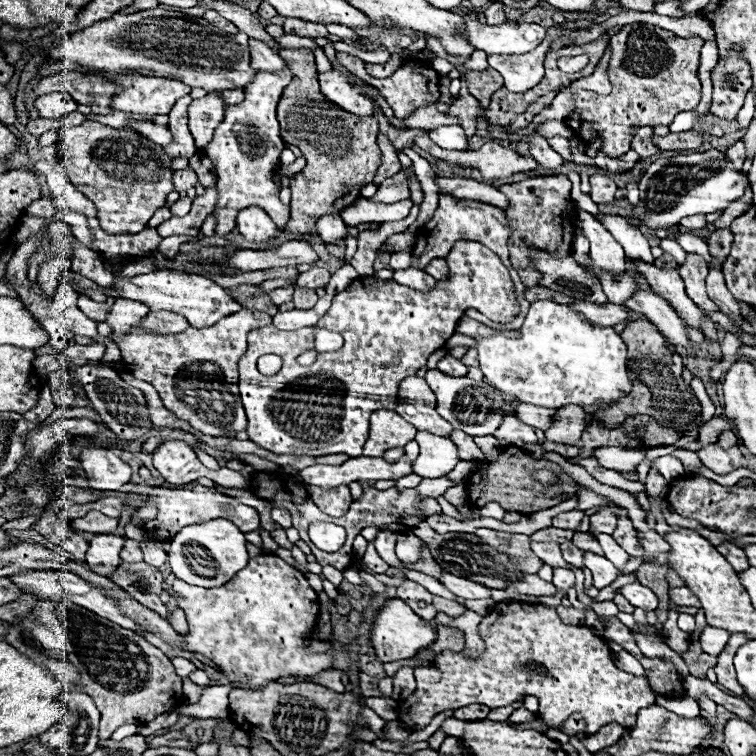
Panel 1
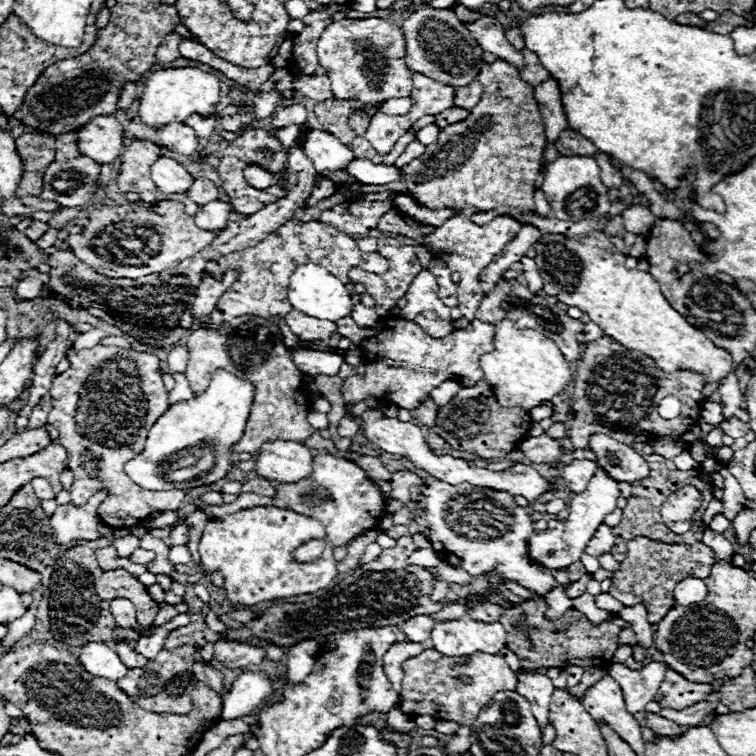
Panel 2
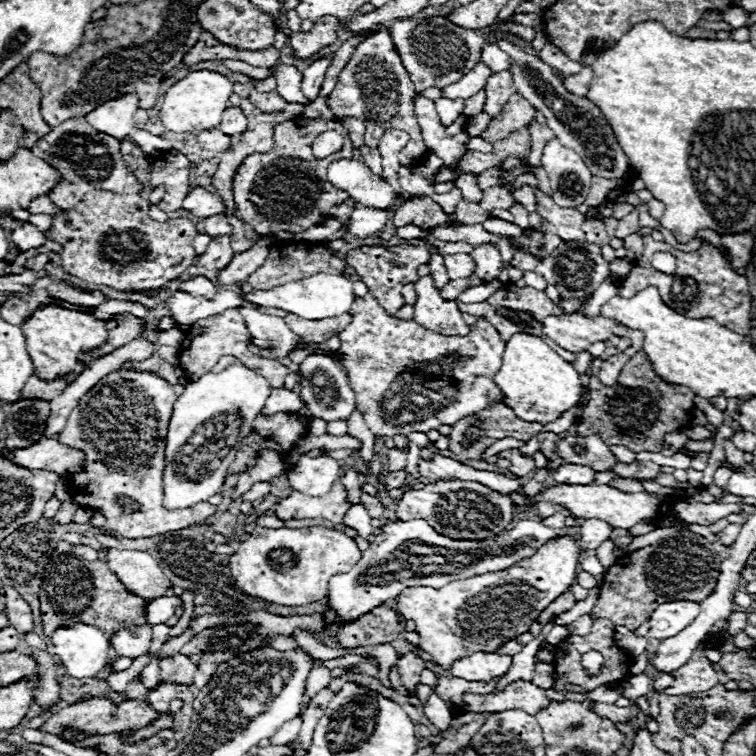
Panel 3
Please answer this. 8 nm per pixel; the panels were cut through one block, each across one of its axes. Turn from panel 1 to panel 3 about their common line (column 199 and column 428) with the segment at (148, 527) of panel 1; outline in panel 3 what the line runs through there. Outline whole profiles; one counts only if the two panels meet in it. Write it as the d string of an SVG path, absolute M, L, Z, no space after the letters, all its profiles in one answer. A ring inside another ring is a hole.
M438 480L422 490L410 490L402 494L396 504L398 520L426 520L436 532L450 536L452 540L486 540L498 536L514 518L514 504L508 496L494 492L478 482L462 480Z

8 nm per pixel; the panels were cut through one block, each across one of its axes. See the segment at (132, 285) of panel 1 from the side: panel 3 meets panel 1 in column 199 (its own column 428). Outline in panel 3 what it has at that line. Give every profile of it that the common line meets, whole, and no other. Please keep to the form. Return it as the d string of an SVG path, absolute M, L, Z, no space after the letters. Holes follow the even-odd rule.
M422 276L416 282L418 300L414 304L414 320L444 336L466 336L470 326L462 320L454 300L442 300L430 276Z

